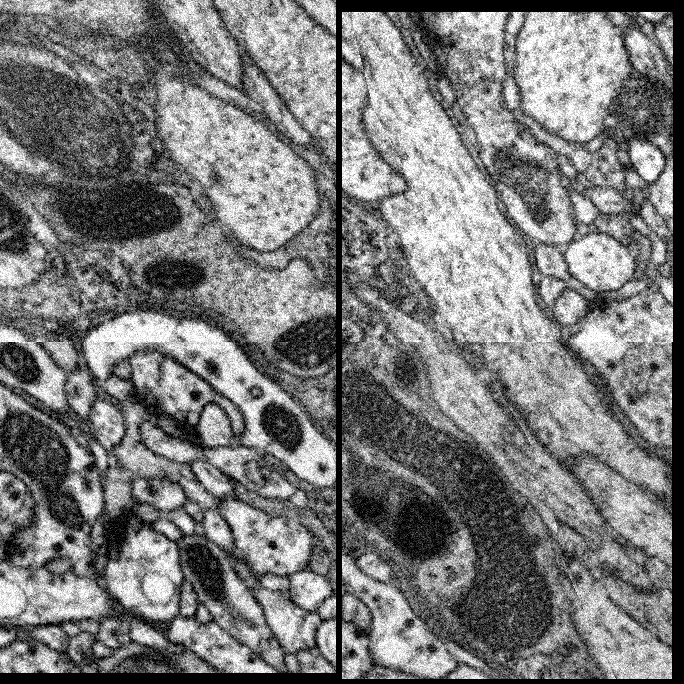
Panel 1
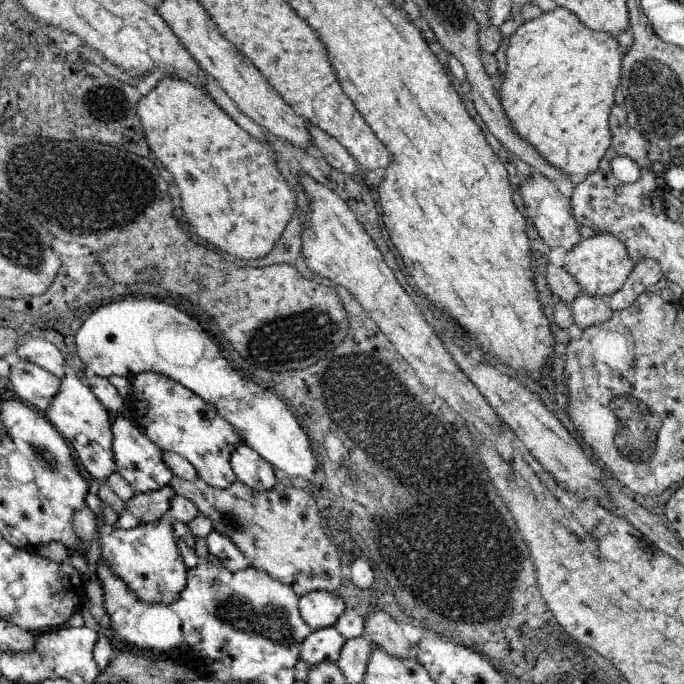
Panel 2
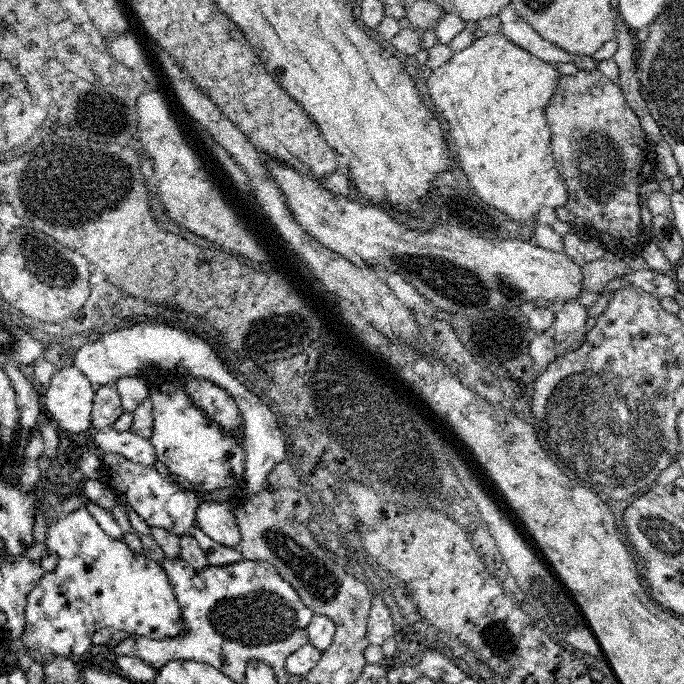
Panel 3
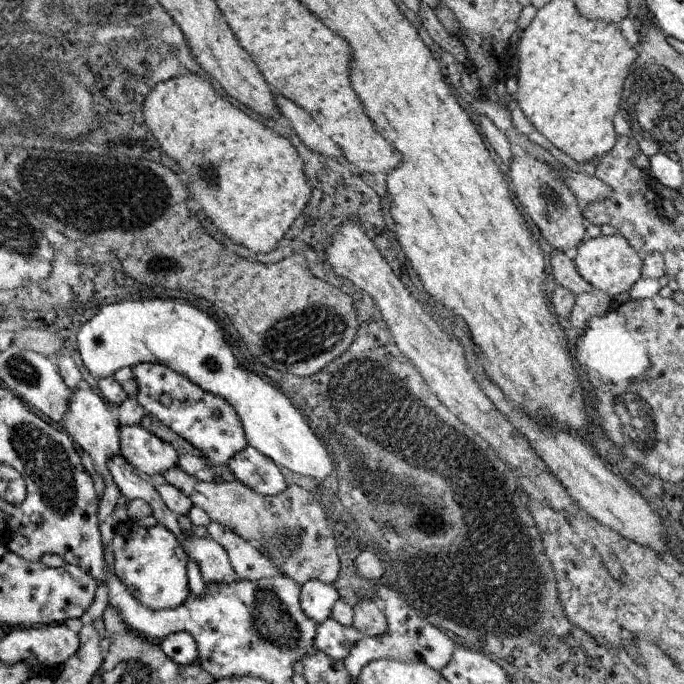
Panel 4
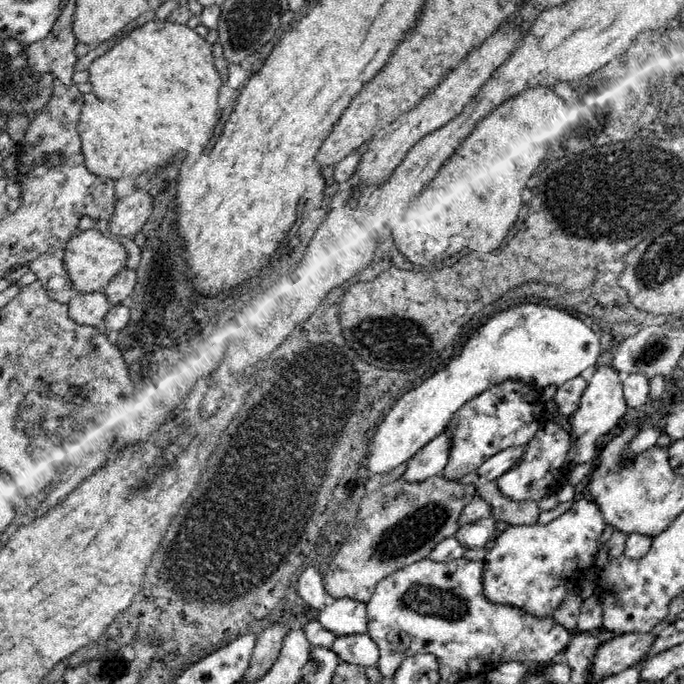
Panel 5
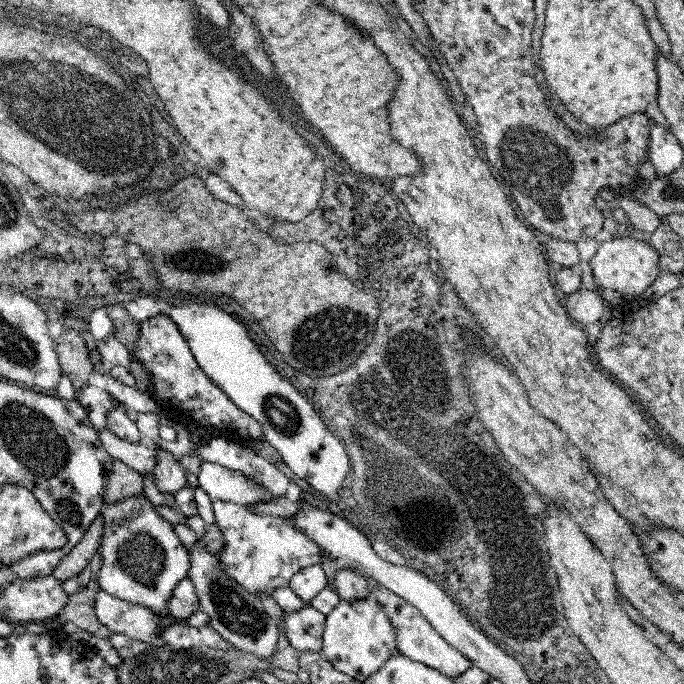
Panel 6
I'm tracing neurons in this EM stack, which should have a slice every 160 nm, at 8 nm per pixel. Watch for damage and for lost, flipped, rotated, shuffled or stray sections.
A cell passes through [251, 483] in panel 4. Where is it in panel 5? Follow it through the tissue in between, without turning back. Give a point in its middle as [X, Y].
[430, 461]

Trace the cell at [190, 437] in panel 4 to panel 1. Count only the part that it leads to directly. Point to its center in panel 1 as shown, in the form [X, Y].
[165, 386]

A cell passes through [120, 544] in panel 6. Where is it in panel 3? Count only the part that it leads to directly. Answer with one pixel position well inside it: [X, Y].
[99, 584]

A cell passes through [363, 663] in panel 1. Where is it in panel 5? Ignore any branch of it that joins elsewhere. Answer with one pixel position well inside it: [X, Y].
[360, 651]

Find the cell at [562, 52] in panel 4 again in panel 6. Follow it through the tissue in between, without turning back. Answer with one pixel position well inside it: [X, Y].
[597, 55]

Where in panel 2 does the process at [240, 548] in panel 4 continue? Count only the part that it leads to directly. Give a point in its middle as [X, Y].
[222, 549]

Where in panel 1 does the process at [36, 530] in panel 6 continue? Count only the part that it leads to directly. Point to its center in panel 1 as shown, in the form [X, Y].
[12, 507]

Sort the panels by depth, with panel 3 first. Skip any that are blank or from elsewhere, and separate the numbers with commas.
3, 5, 2, 4, 1, 6

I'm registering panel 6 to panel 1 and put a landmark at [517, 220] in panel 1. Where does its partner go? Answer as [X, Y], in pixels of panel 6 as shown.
[533, 222]

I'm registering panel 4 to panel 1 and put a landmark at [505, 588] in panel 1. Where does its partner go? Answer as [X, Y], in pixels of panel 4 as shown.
[513, 580]

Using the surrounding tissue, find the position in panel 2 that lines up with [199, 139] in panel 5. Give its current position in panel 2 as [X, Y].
[499, 139]

